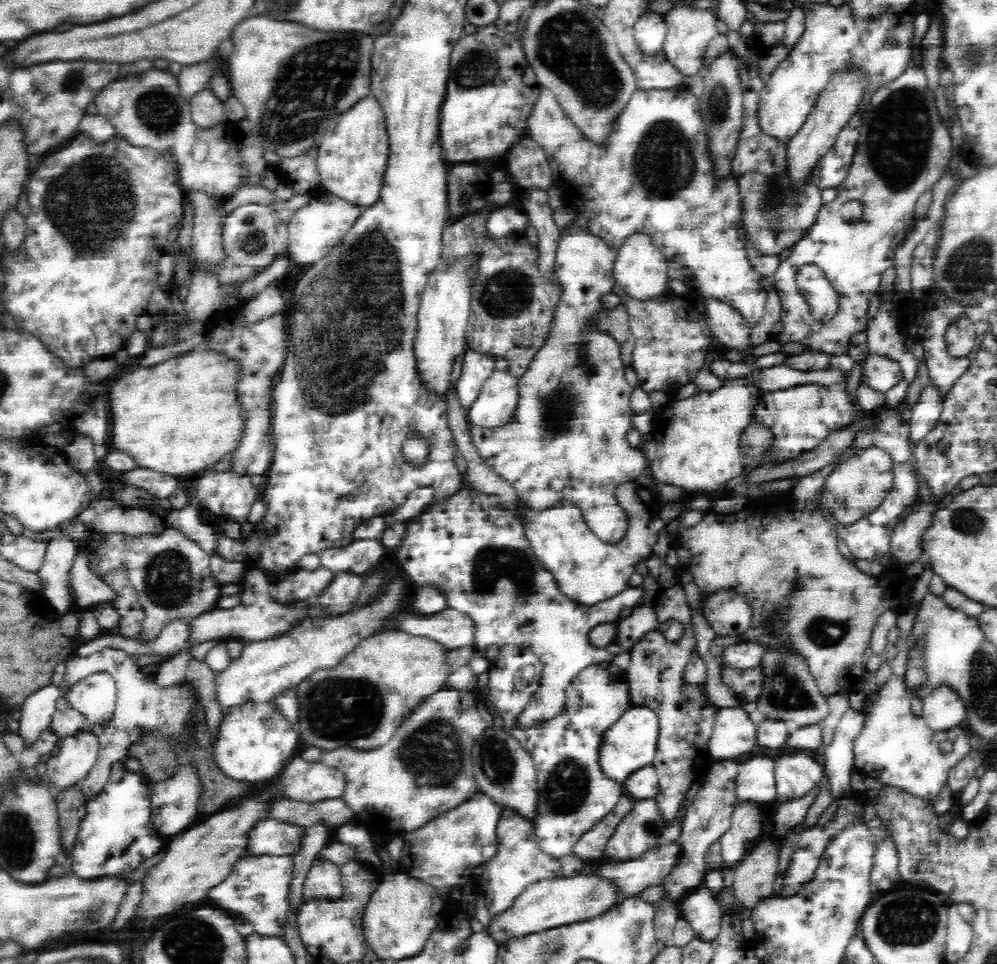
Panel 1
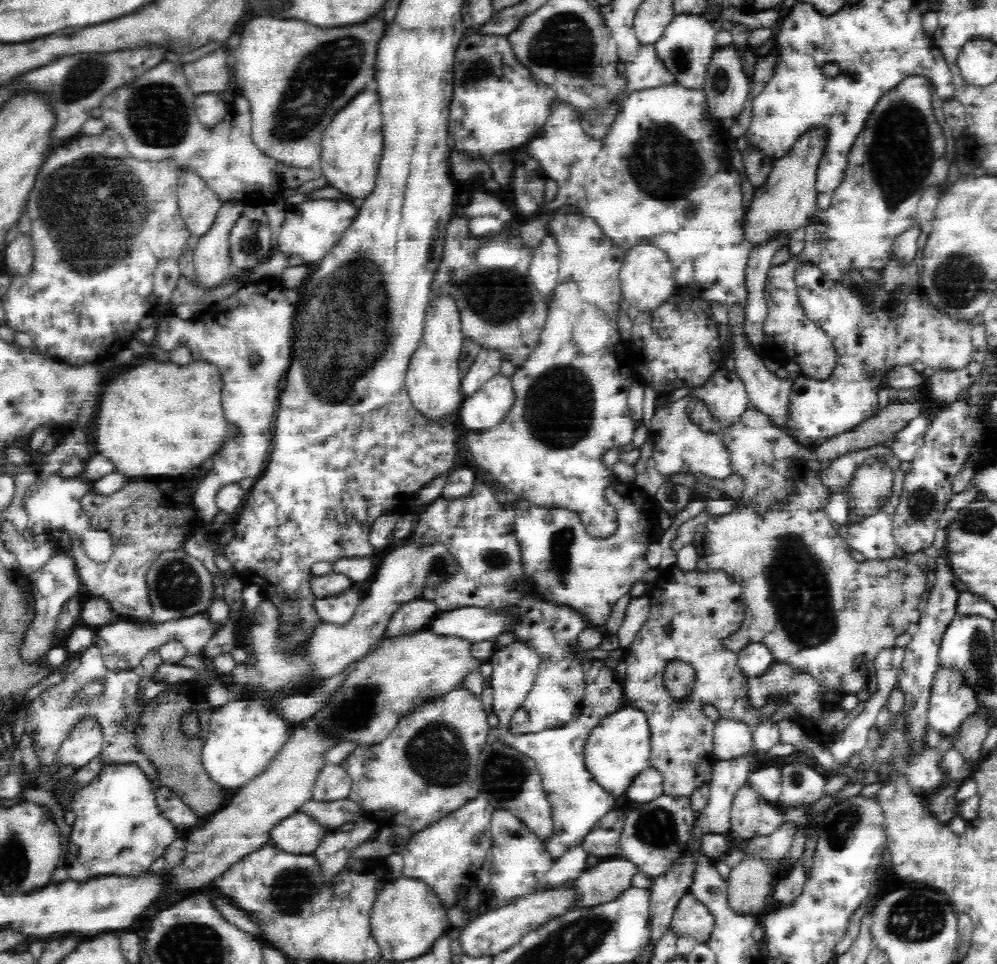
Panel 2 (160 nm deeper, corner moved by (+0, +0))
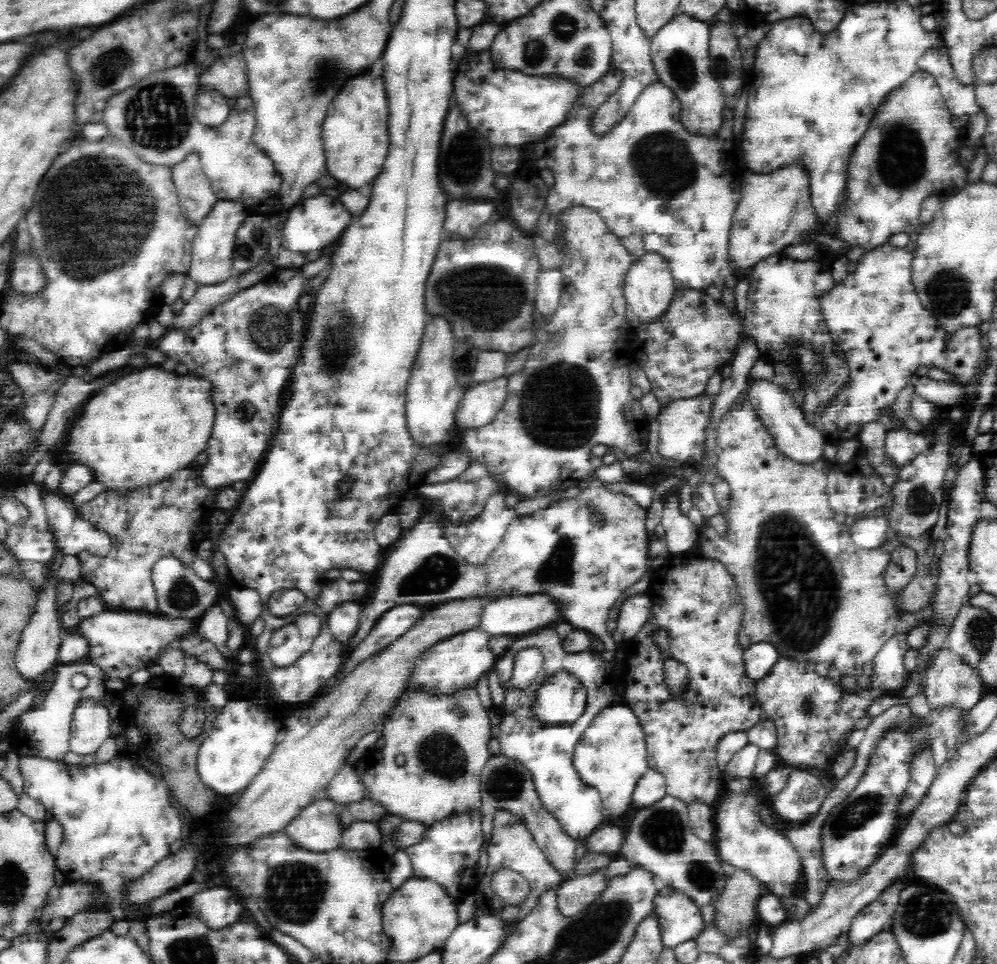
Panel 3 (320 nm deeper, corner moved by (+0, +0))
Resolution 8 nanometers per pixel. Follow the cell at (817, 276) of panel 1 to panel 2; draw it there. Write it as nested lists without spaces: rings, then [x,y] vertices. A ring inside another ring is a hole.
[[[892,256],[892,264],[888,262],[881,271],[878,284],[873,283],[871,290],[861,289],[861,296],[842,285],[842,281],[832,281],[824,271],[814,264],[797,264],[794,273],[798,296],[809,321],[814,321],[832,340],[835,348],[835,367],[832,374],[824,380],[804,377],[802,374],[793,377],[793,385],[789,390],[788,408],[785,414],[785,431],[800,447],[814,450],[825,440],[843,432],[851,431],[863,420],[872,418],[878,410],[878,390],[887,387],[883,382],[885,372],[892,365],[911,365],[920,361],[933,369],[959,369],[969,363],[974,350],[971,341],[973,320],[953,320],[940,312],[923,292],[917,268],[913,262],[908,266],[900,266]]]

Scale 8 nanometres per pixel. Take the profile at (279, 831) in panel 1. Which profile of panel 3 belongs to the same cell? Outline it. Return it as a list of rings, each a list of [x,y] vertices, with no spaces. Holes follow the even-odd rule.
[[[326,798],[314,801],[303,808],[282,831],[300,850],[323,853],[336,849],[343,833],[338,806]]]

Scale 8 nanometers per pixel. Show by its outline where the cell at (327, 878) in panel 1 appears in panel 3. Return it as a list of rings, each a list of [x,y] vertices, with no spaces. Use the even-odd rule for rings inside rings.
[[[353,821],[348,828],[343,829],[337,850],[352,852],[366,850],[372,846],[380,847],[383,838],[377,823]]]

